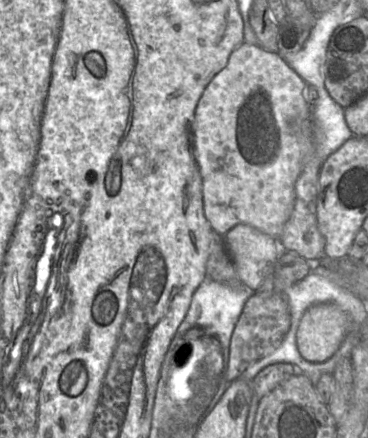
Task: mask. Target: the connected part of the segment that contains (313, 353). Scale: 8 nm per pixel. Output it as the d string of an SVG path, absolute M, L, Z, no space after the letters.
M323 302L303 314L296 333L297 348L309 362L324 362L335 355L348 332L350 317L338 305Z

